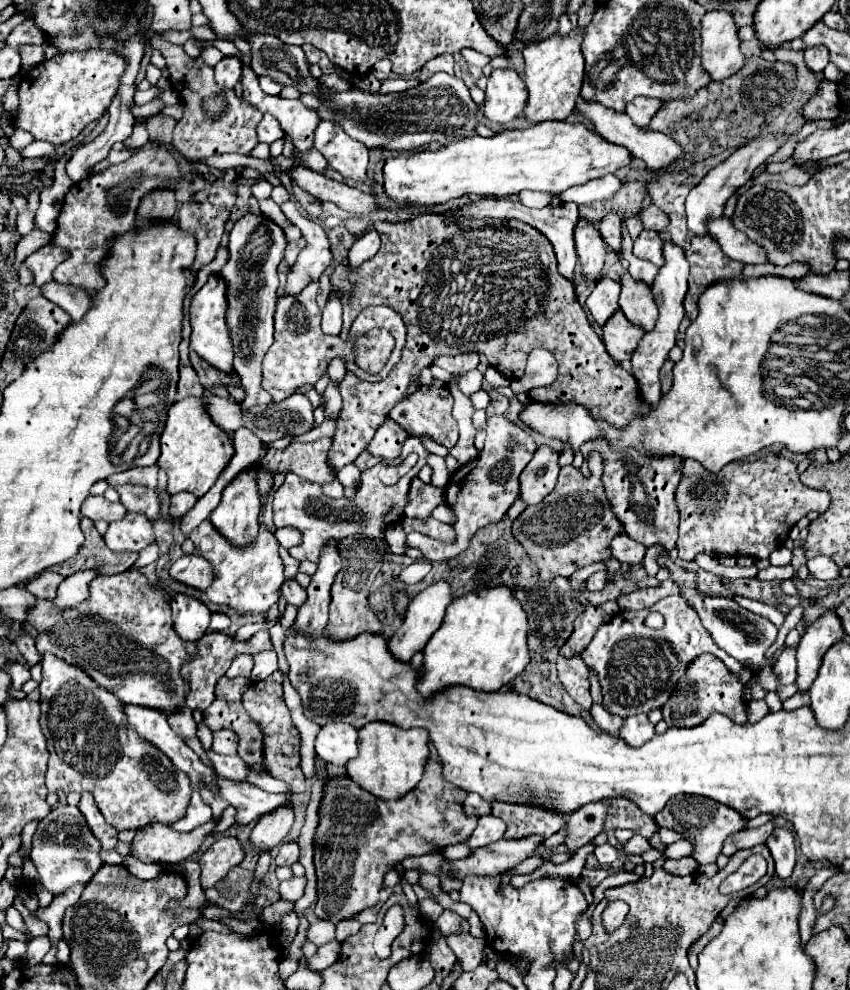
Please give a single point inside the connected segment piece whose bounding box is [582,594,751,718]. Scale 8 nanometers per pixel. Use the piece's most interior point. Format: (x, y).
(637, 667)

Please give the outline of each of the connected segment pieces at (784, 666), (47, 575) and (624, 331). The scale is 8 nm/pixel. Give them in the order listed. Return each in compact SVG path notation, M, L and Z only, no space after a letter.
M786 648L774 664L774 672L780 678L780 686L796 680L796 648Z
M46 570L46 572L40 574L38 578L30 580L30 582L26 584L26 590L32 592L36 598L54 600L54 596L56 596L56 588L60 586L62 580L64 580L64 576L52 572L52 570Z
M620 310L604 324L602 332L606 350L616 362L630 360L634 346L638 346L638 340L644 336L644 330L630 324Z

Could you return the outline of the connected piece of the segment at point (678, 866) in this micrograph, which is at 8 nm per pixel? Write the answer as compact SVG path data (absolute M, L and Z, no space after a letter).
M689 856L679 860L666 859L663 868L672 875L686 876L695 873L699 868L699 864Z

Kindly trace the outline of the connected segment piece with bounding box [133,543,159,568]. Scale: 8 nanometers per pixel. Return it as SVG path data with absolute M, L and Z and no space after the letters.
M156 543L146 547L139 553L138 560L134 563L133 567L144 567L152 562L158 560L159 549Z

